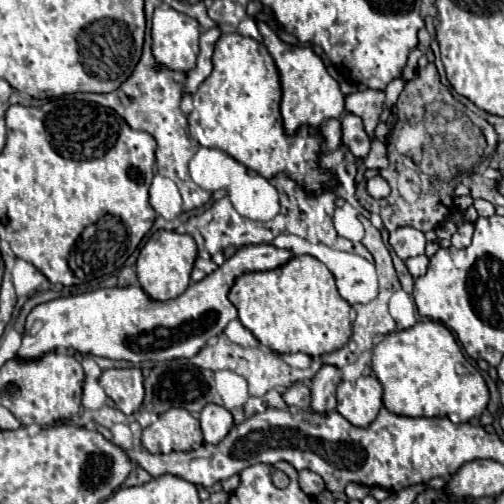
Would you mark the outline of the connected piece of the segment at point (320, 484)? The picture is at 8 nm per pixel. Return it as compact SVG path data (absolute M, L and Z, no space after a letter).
M300 470L298 472L298 484L308 496L316 496L318 492L324 490L324 480L310 470Z

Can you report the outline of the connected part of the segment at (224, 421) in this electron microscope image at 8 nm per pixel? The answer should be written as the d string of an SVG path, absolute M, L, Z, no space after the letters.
M206 404L200 412L200 424L204 432L204 442L218 444L234 426L234 418L224 406Z

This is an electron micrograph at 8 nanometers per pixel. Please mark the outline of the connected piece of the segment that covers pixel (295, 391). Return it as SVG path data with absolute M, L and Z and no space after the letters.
M292 384L286 392L284 392L284 402L292 408L298 410L308 410L310 408L310 388L306 384Z

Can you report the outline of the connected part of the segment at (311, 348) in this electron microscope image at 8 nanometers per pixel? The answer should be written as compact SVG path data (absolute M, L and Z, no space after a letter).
M292 256L286 264L266 270L266 272L246 272L236 278L228 294L230 302L238 310L238 320L260 340L260 344L270 346L274 352L302 352L312 358L334 352L348 344L352 336L350 324L350 304L338 294L334 276L330 270L314 256Z

